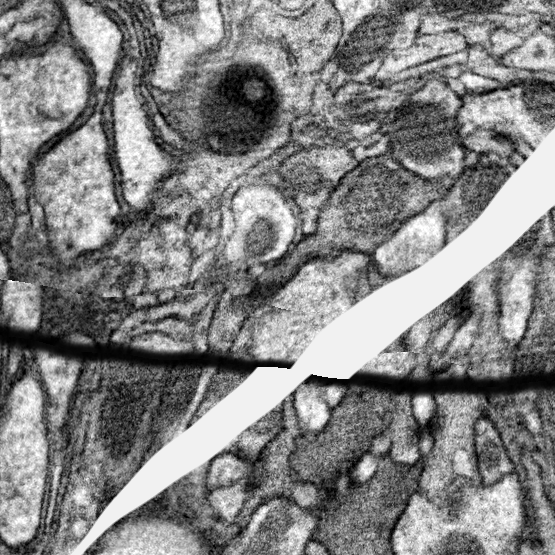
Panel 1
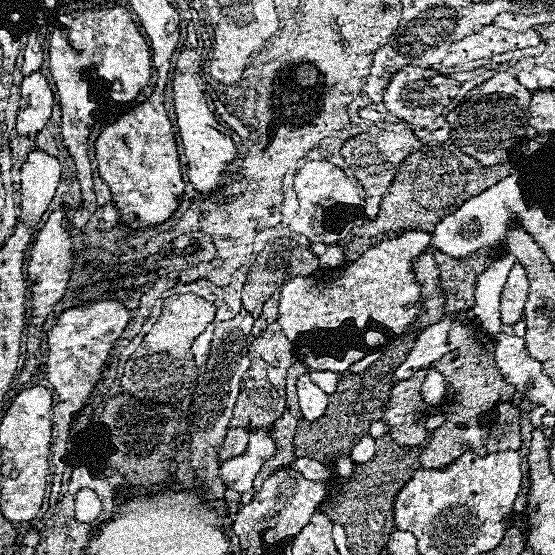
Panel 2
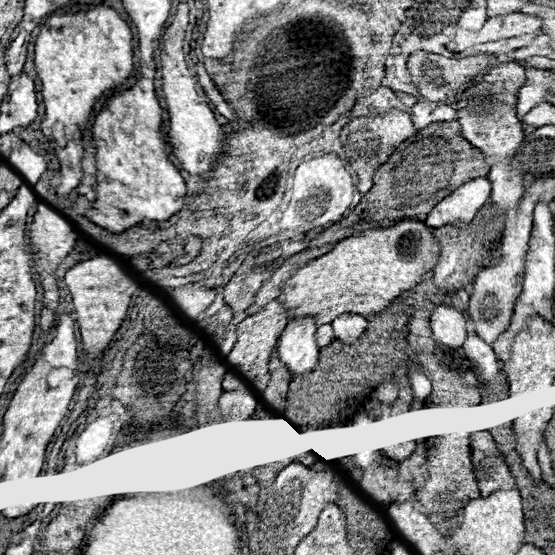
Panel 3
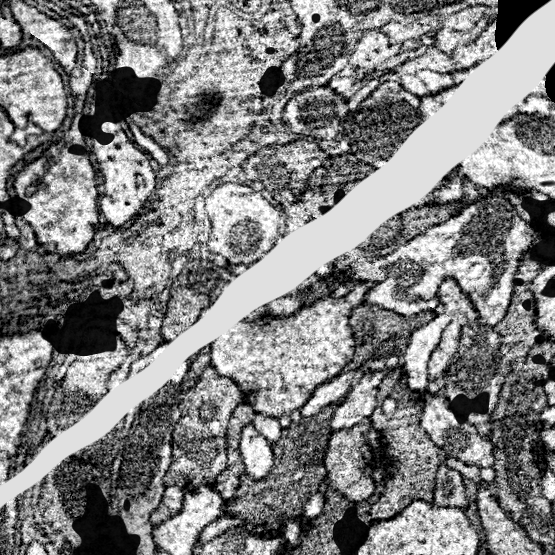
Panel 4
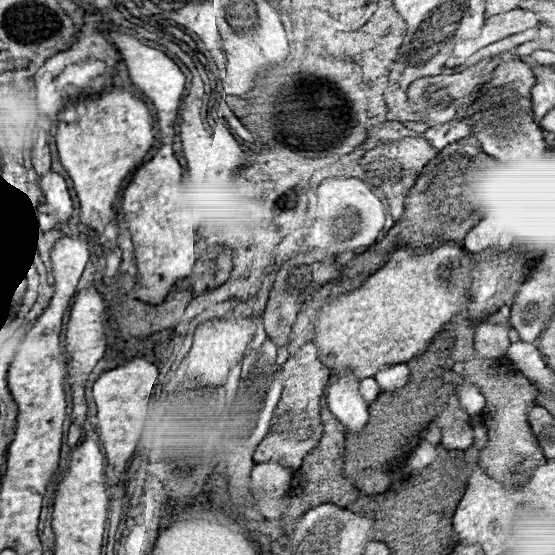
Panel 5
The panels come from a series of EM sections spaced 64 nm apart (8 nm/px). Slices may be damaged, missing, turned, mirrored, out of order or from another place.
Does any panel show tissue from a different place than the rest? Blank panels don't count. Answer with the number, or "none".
none

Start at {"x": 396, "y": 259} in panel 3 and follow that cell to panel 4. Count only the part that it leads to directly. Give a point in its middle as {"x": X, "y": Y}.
{"x": 277, "y": 362}

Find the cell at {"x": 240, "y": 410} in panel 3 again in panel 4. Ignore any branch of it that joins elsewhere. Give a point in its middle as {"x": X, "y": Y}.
{"x": 173, "y": 501}

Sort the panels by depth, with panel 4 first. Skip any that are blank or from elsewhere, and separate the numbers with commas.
4, 2, 1, 5, 3

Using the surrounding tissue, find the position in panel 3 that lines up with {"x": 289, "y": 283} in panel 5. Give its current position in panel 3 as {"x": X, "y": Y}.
{"x": 258, "y": 259}

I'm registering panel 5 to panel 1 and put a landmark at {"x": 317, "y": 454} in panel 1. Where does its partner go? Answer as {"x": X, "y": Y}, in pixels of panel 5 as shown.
{"x": 363, "y": 457}

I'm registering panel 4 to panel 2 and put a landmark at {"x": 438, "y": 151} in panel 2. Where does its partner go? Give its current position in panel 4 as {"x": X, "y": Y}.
{"x": 341, "y": 164}

